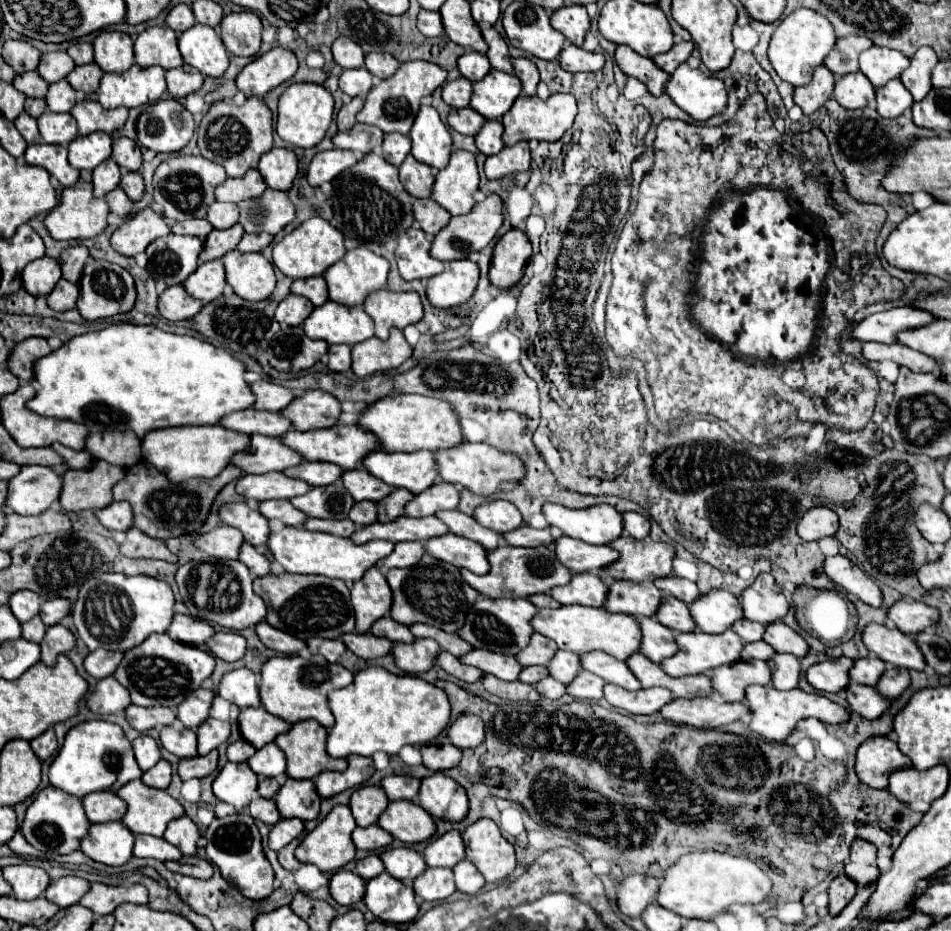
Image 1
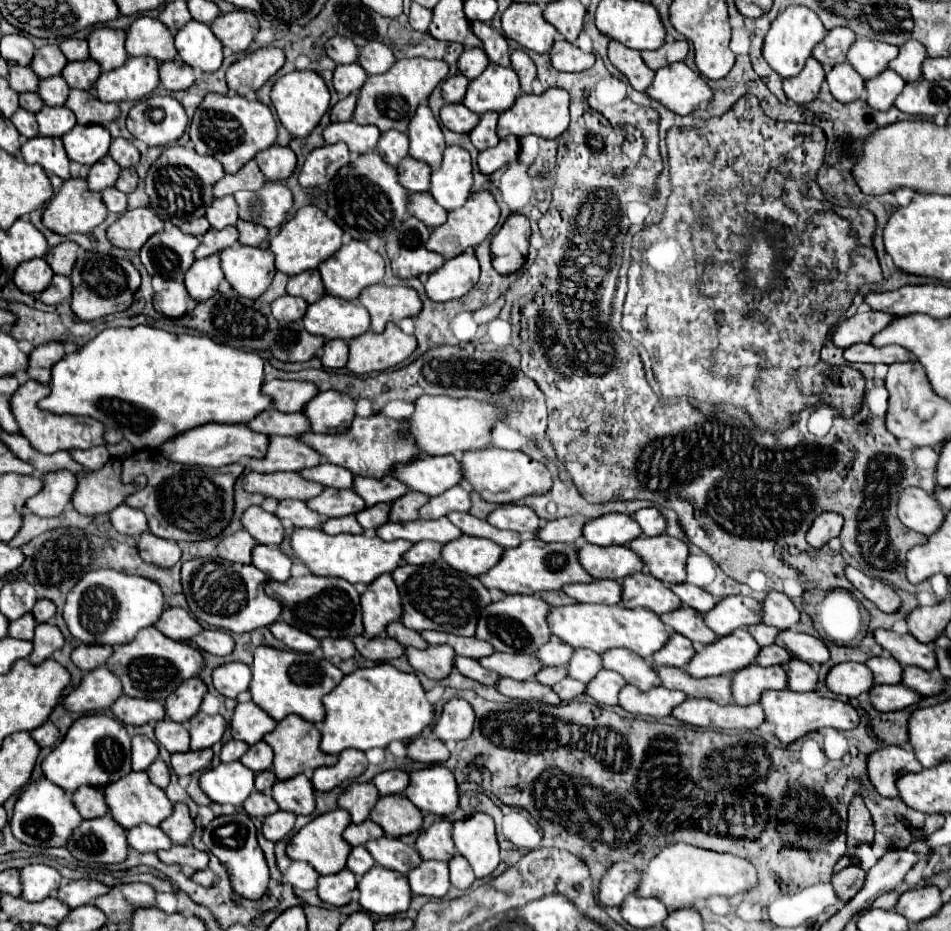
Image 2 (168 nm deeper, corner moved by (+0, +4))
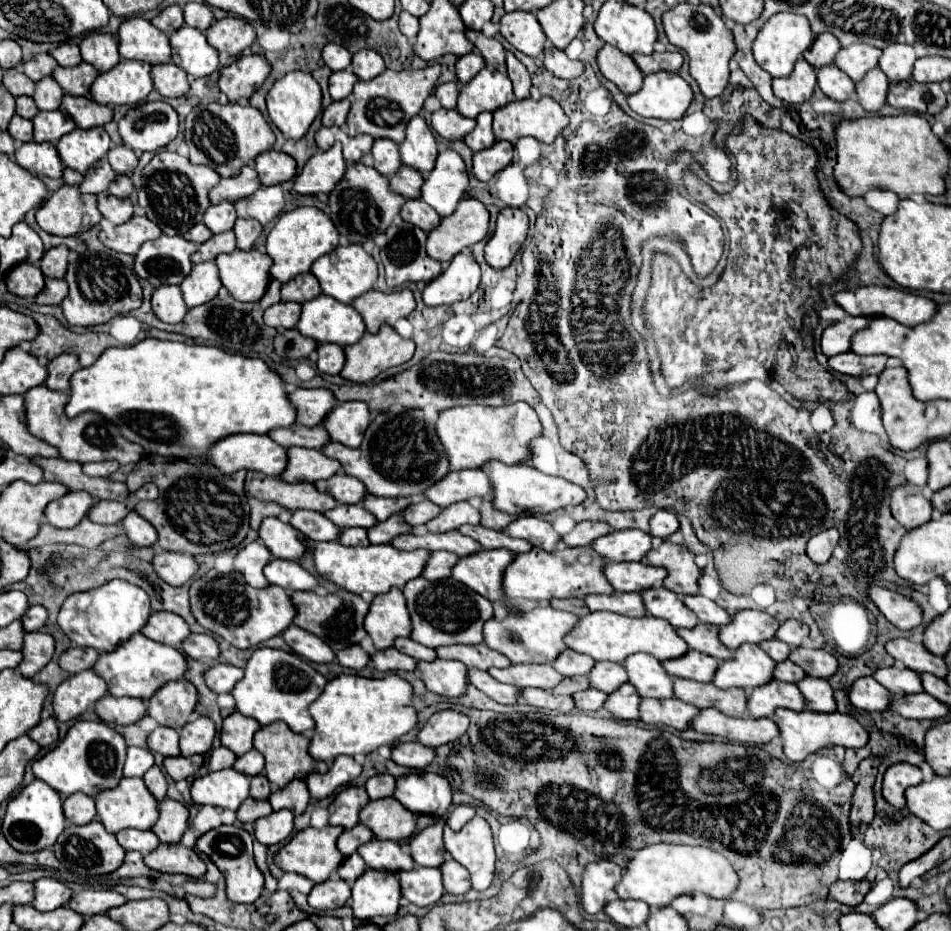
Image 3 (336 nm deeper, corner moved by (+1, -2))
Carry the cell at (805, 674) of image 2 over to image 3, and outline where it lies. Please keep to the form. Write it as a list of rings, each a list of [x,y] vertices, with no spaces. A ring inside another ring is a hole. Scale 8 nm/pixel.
[[[803,678],[797,688],[801,690],[801,694],[807,700],[807,710],[813,712],[823,712],[823,714],[831,714],[837,710],[835,704],[835,696],[833,696],[833,688],[829,686],[827,680],[823,678]]]

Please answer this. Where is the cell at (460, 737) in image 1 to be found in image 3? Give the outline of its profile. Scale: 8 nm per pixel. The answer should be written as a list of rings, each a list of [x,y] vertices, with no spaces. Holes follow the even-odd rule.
[[[441,710],[441,712],[435,712],[427,720],[427,724],[419,730],[417,740],[423,746],[437,748],[463,736],[467,726],[469,726],[469,718],[465,714],[455,712],[455,710]]]

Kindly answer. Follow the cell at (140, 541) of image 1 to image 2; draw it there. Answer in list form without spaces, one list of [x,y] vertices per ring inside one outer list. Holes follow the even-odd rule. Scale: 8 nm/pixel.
[[[144,532],[138,536],[138,554],[142,560],[150,562],[150,564],[158,564],[164,568],[174,566],[176,562],[180,562],[180,548],[176,542],[172,540],[164,540],[158,538],[150,532]]]

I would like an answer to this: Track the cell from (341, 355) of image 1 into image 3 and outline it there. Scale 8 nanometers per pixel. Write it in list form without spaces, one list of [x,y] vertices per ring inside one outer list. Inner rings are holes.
[[[319,344],[317,346],[317,368],[321,374],[339,374],[345,364],[345,354],[339,344]]]

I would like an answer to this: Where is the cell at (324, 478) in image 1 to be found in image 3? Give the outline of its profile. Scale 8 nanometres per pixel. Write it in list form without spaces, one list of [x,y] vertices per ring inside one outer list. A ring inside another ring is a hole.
[[[335,474],[333,478],[319,480],[319,482],[315,482],[315,488],[319,492],[331,494],[337,502],[343,502],[343,504],[359,504],[359,502],[363,502],[363,496],[367,494],[363,484],[359,484],[359,480],[355,480],[347,474]]]

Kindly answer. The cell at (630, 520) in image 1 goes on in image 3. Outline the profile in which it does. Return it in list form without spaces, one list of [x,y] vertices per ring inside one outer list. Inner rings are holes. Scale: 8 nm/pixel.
[[[659,510],[651,518],[651,536],[655,536],[655,538],[667,538],[677,530],[679,530],[679,520],[669,510]]]

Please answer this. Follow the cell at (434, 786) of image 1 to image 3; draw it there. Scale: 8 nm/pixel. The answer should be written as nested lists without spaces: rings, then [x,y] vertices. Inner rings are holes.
[[[413,772],[401,776],[393,796],[413,814],[443,816],[451,806],[451,786],[441,774]]]

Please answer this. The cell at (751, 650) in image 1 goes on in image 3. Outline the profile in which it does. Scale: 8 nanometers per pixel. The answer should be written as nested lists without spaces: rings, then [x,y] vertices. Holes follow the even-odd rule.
[[[785,660],[785,662],[779,662],[779,664],[777,664],[773,676],[775,676],[775,680],[797,684],[797,682],[803,680],[807,674],[805,674],[797,664],[793,664],[791,660]]]

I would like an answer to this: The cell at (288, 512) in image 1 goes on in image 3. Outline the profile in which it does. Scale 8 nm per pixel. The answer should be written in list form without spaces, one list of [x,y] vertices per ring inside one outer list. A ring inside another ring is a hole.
[[[295,510],[291,518],[291,526],[305,539],[315,540],[315,542],[327,542],[327,540],[337,540],[341,528],[331,524],[323,514],[313,512],[313,510]]]

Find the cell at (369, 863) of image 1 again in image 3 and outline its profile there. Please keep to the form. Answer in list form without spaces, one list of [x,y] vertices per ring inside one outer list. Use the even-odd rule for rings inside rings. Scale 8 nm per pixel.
[[[357,852],[351,854],[351,856],[347,856],[343,860],[343,864],[337,868],[339,878],[345,880],[347,884],[353,884],[363,874],[363,870],[365,870],[365,862],[363,862],[363,858]]]

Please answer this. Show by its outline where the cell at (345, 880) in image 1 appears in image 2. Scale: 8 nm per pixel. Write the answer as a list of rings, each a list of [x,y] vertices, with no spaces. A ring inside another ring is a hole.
[[[348,868],[318,878],[318,896],[332,906],[348,904],[354,896],[354,890],[356,890],[356,876]]]

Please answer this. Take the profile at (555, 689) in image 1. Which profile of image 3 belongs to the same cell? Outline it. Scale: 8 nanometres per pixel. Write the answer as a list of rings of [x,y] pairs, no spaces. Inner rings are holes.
[[[589,688],[589,690],[577,692],[577,694],[573,696],[573,700],[575,700],[575,704],[577,704],[577,710],[581,710],[581,712],[595,712],[595,710],[599,710],[599,708],[605,704],[607,694],[599,692],[599,690],[595,690],[595,688]]]

